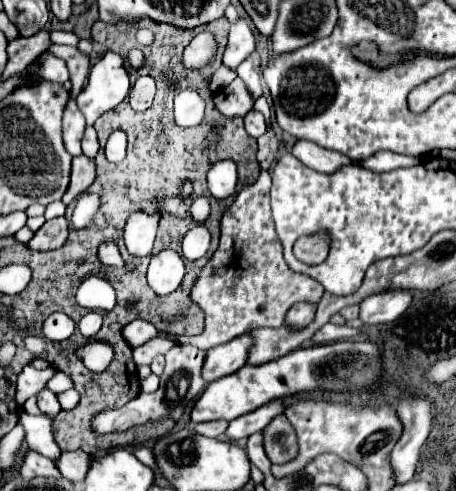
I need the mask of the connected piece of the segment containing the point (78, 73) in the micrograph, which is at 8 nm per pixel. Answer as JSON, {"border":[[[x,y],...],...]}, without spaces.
{"border":[[[52,44],[50,50],[54,56],[62,58],[68,62],[68,70],[70,70],[70,80],[72,80],[72,98],[76,98],[86,82],[86,76],[88,76],[88,70],[90,70],[90,58],[86,54],[82,54],[78,48],[72,48],[72,46],[58,46],[58,44]]]}

